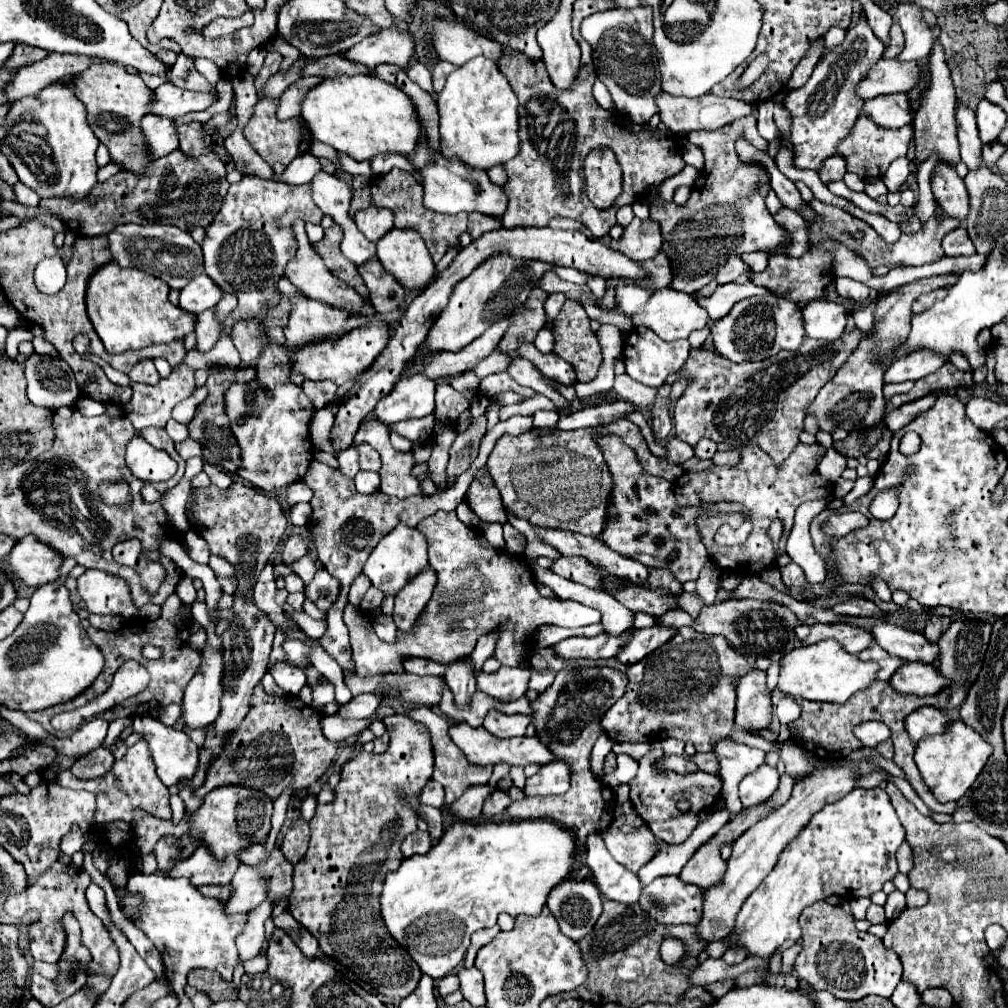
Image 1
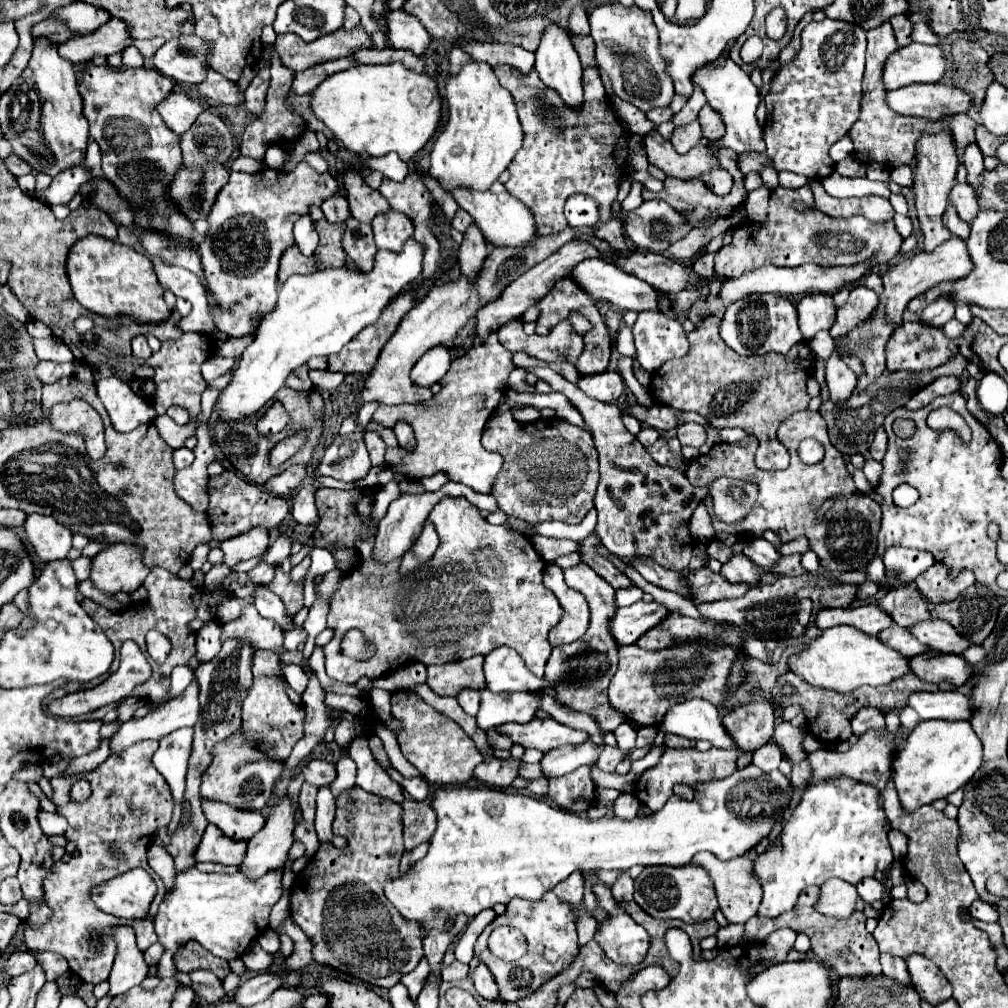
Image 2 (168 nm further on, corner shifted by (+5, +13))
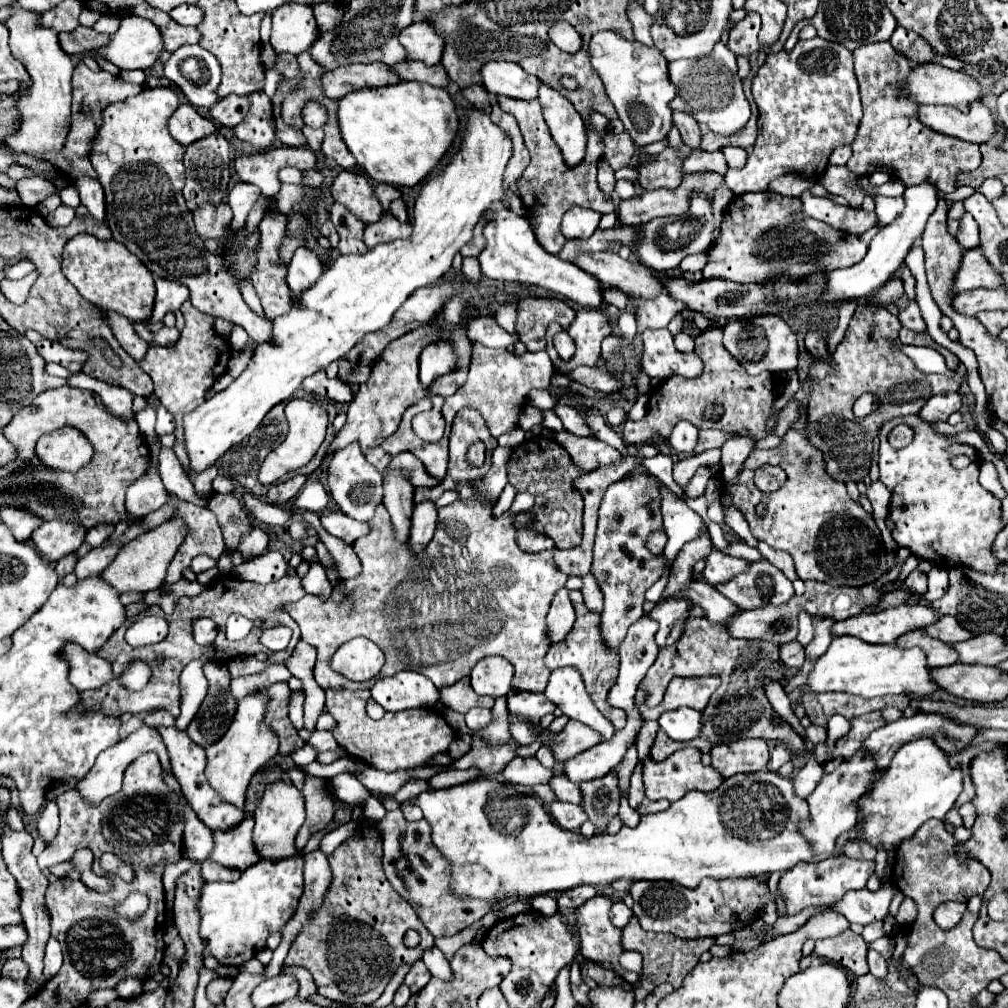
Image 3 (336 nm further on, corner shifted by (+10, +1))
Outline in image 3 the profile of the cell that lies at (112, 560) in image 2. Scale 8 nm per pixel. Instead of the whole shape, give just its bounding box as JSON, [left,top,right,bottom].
[103,520,187,592]

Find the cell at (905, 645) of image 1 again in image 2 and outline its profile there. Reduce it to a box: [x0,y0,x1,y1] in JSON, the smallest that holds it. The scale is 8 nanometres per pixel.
[908,620,970,654]

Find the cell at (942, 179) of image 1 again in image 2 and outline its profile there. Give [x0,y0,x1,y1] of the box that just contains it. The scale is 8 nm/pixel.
[948,182,978,222]

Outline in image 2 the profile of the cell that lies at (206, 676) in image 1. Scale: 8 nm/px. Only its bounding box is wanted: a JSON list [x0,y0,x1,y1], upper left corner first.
[112,680,200,752]

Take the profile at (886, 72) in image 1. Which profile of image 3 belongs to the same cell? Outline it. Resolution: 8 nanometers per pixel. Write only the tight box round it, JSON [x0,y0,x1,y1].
[903,64,983,110]

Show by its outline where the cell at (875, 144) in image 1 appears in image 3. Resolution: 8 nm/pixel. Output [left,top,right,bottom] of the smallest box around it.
[847,42,981,192]

